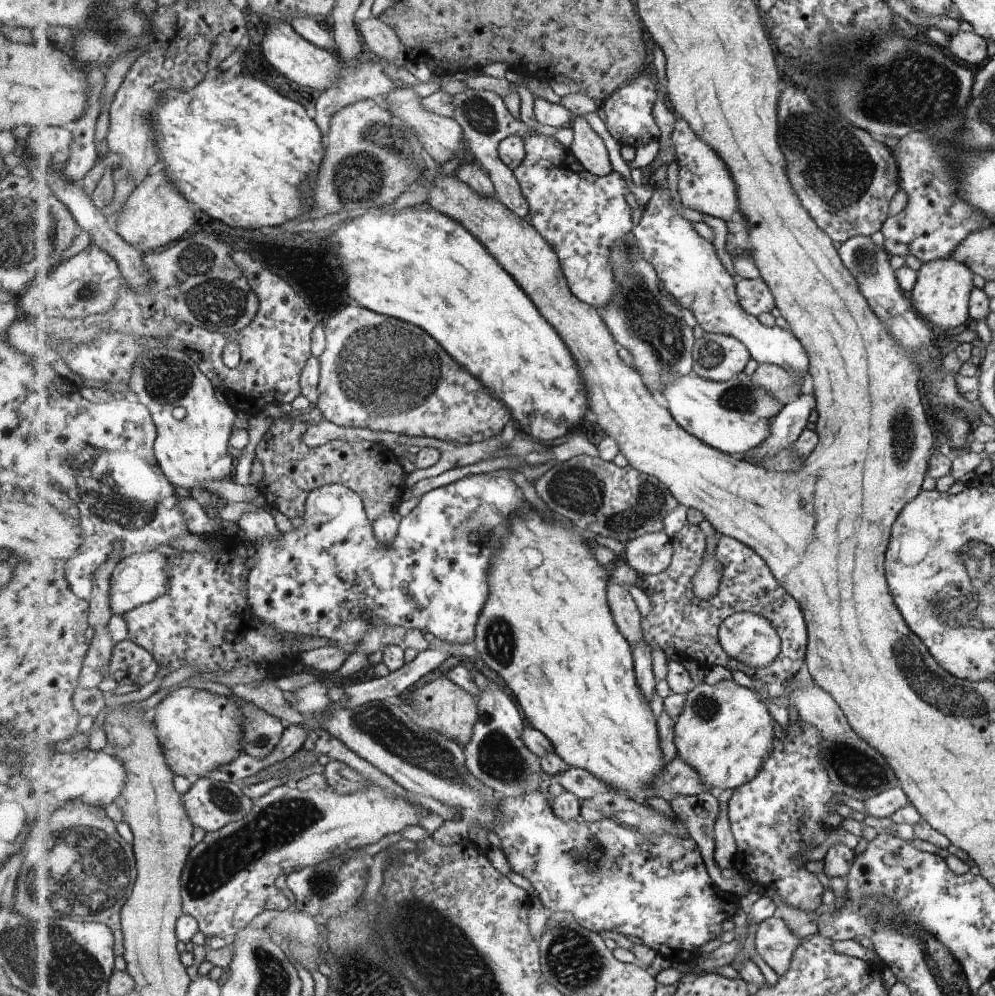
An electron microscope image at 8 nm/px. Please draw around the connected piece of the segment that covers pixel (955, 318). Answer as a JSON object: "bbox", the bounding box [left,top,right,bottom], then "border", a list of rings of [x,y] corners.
{"bbox":[909,258,974,328],"border":[[[938,258],[921,263],[916,270],[916,281],[909,292],[909,299],[918,315],[923,317],[931,328],[955,328],[963,324],[968,317],[968,296],[974,287],[971,278],[972,272],[968,267],[953,258]]]}

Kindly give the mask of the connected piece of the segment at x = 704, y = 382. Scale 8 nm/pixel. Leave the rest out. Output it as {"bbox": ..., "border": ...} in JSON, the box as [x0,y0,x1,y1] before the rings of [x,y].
{"bbox":[661,374,784,457],"border":[[[697,374],[685,375],[667,382],[663,386],[661,394],[663,394],[662,400],[672,412],[673,418],[687,432],[721,452],[738,457],[745,456],[747,452],[758,447],[768,438],[772,433],[773,418],[784,409],[784,404],[767,392],[765,388],[760,387],[752,377],[743,380],[741,376],[737,375],[727,382],[712,381]]]}

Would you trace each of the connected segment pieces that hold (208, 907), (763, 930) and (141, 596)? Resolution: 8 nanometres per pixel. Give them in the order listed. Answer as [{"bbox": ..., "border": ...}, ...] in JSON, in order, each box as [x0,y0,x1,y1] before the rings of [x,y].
[{"bbox":[182,783,430,941],"border":[[[287,783],[273,787],[254,802],[245,818],[231,821],[219,830],[206,833],[204,839],[193,847],[182,874],[184,914],[197,919],[205,938],[220,937],[229,941],[237,932],[245,929],[257,914],[267,909],[283,911],[291,906],[291,902],[277,888],[279,876],[288,876],[294,871],[341,857],[351,850],[377,844],[387,834],[417,826],[429,813],[430,810],[423,805],[412,803],[408,798],[379,787],[346,795],[337,794],[333,789],[301,791]]]},{"bbox":[756,914,807,977],"border":[[[775,914],[759,924],[756,933],[759,954],[779,977],[784,977],[792,967],[796,950],[805,940],[807,938],[802,939],[797,936],[779,914]]]},{"bbox":[110,552,169,615],"border":[[[157,552],[135,553],[125,557],[113,571],[110,580],[110,605],[112,614],[124,615],[143,603],[152,603],[169,588],[168,560]]]}]

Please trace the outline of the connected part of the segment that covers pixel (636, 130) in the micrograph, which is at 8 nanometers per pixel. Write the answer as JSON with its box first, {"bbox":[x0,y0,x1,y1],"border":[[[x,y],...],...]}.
{"bbox":[600,74,662,148],"border":[[[639,74],[603,103],[600,112],[606,119],[606,128],[619,142],[635,148],[658,141],[662,137],[662,130],[655,122],[654,108],[657,99],[658,90],[655,90],[655,82],[649,76]]]}

